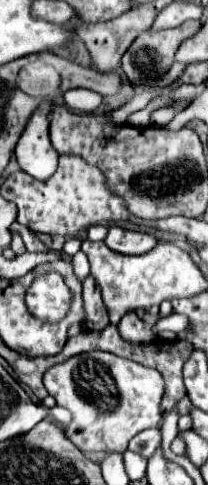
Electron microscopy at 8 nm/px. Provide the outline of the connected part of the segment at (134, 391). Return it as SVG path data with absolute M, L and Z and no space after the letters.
M107 351L79 353L47 369L45 389L59 407L69 409L71 423L63 429L65 437L83 453L125 453L127 443L141 431L159 427L163 375L151 367L111 355Z

